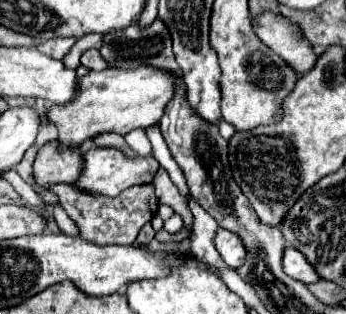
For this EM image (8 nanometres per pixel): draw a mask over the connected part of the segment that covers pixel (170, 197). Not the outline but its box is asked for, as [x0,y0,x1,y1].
[152,167,194,231]

